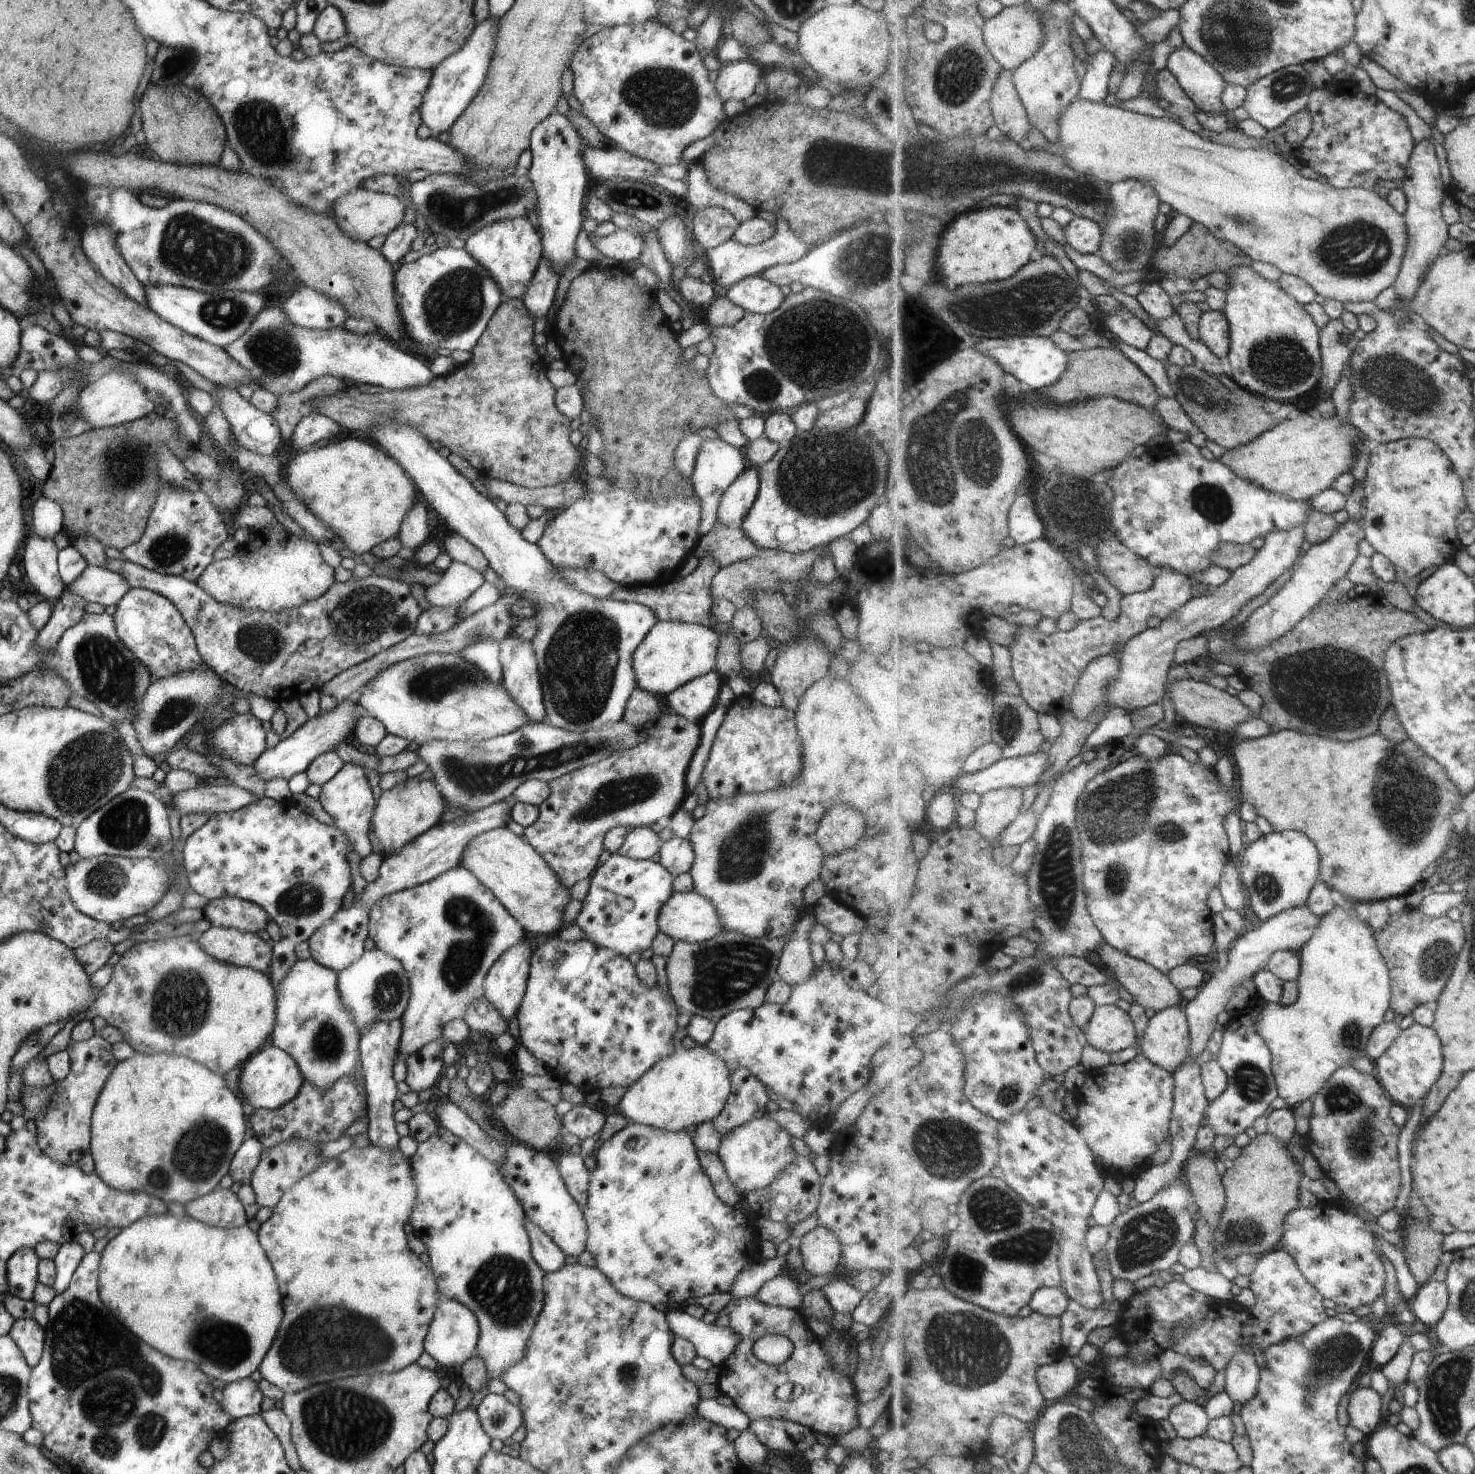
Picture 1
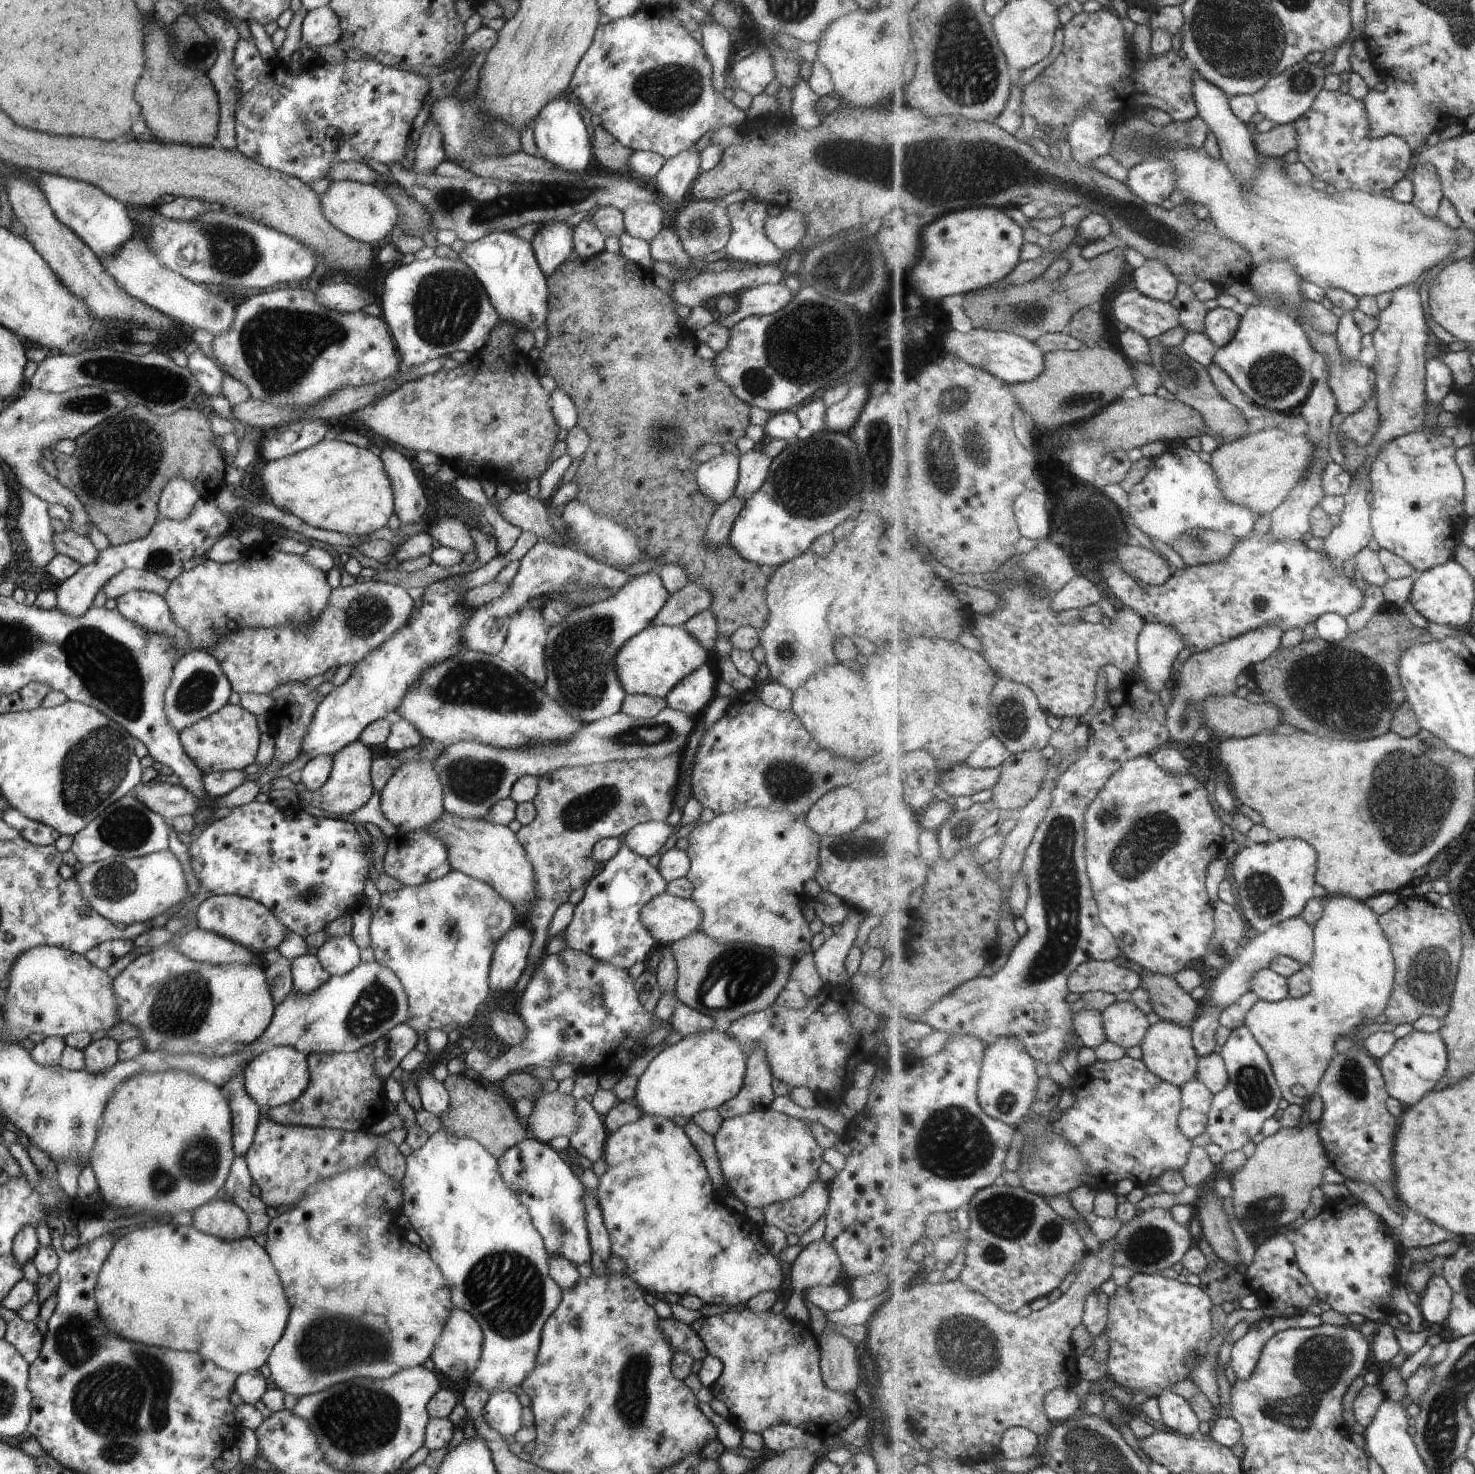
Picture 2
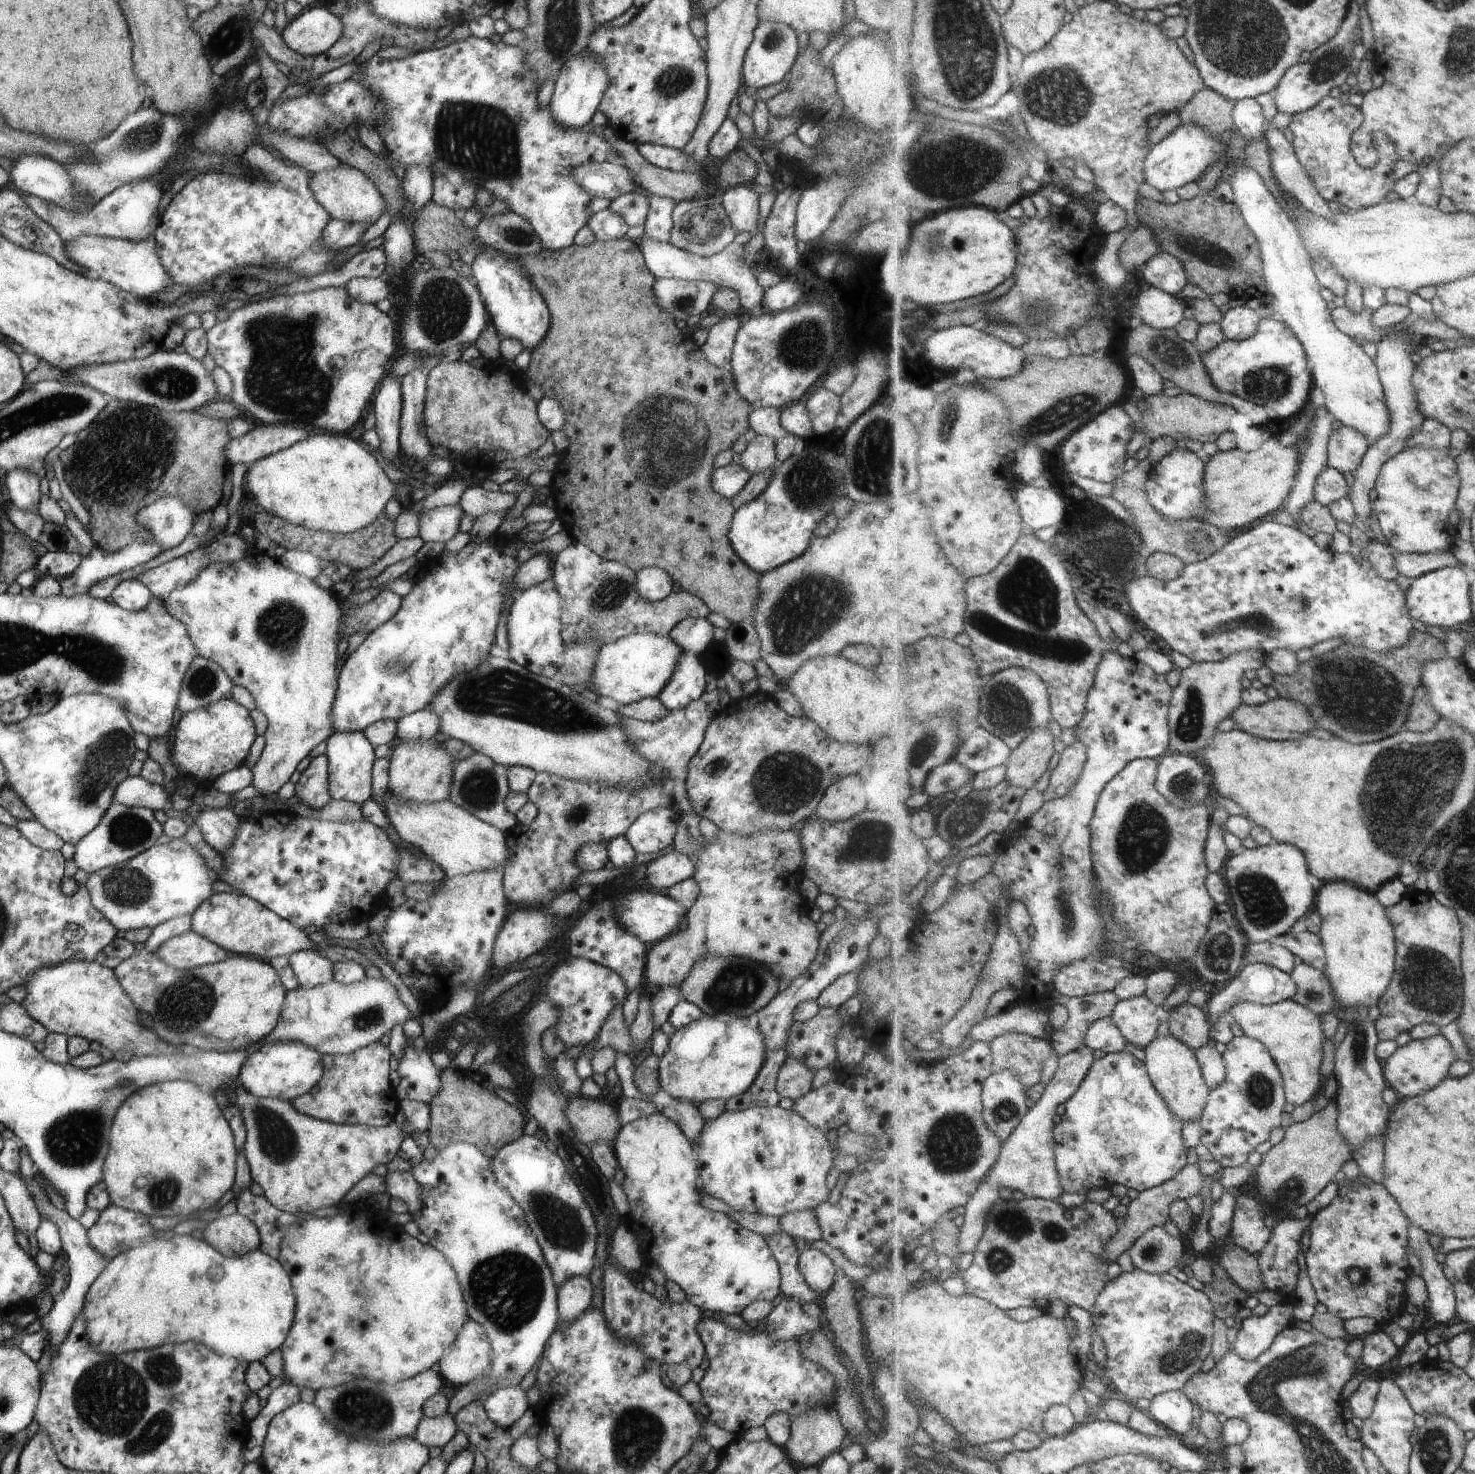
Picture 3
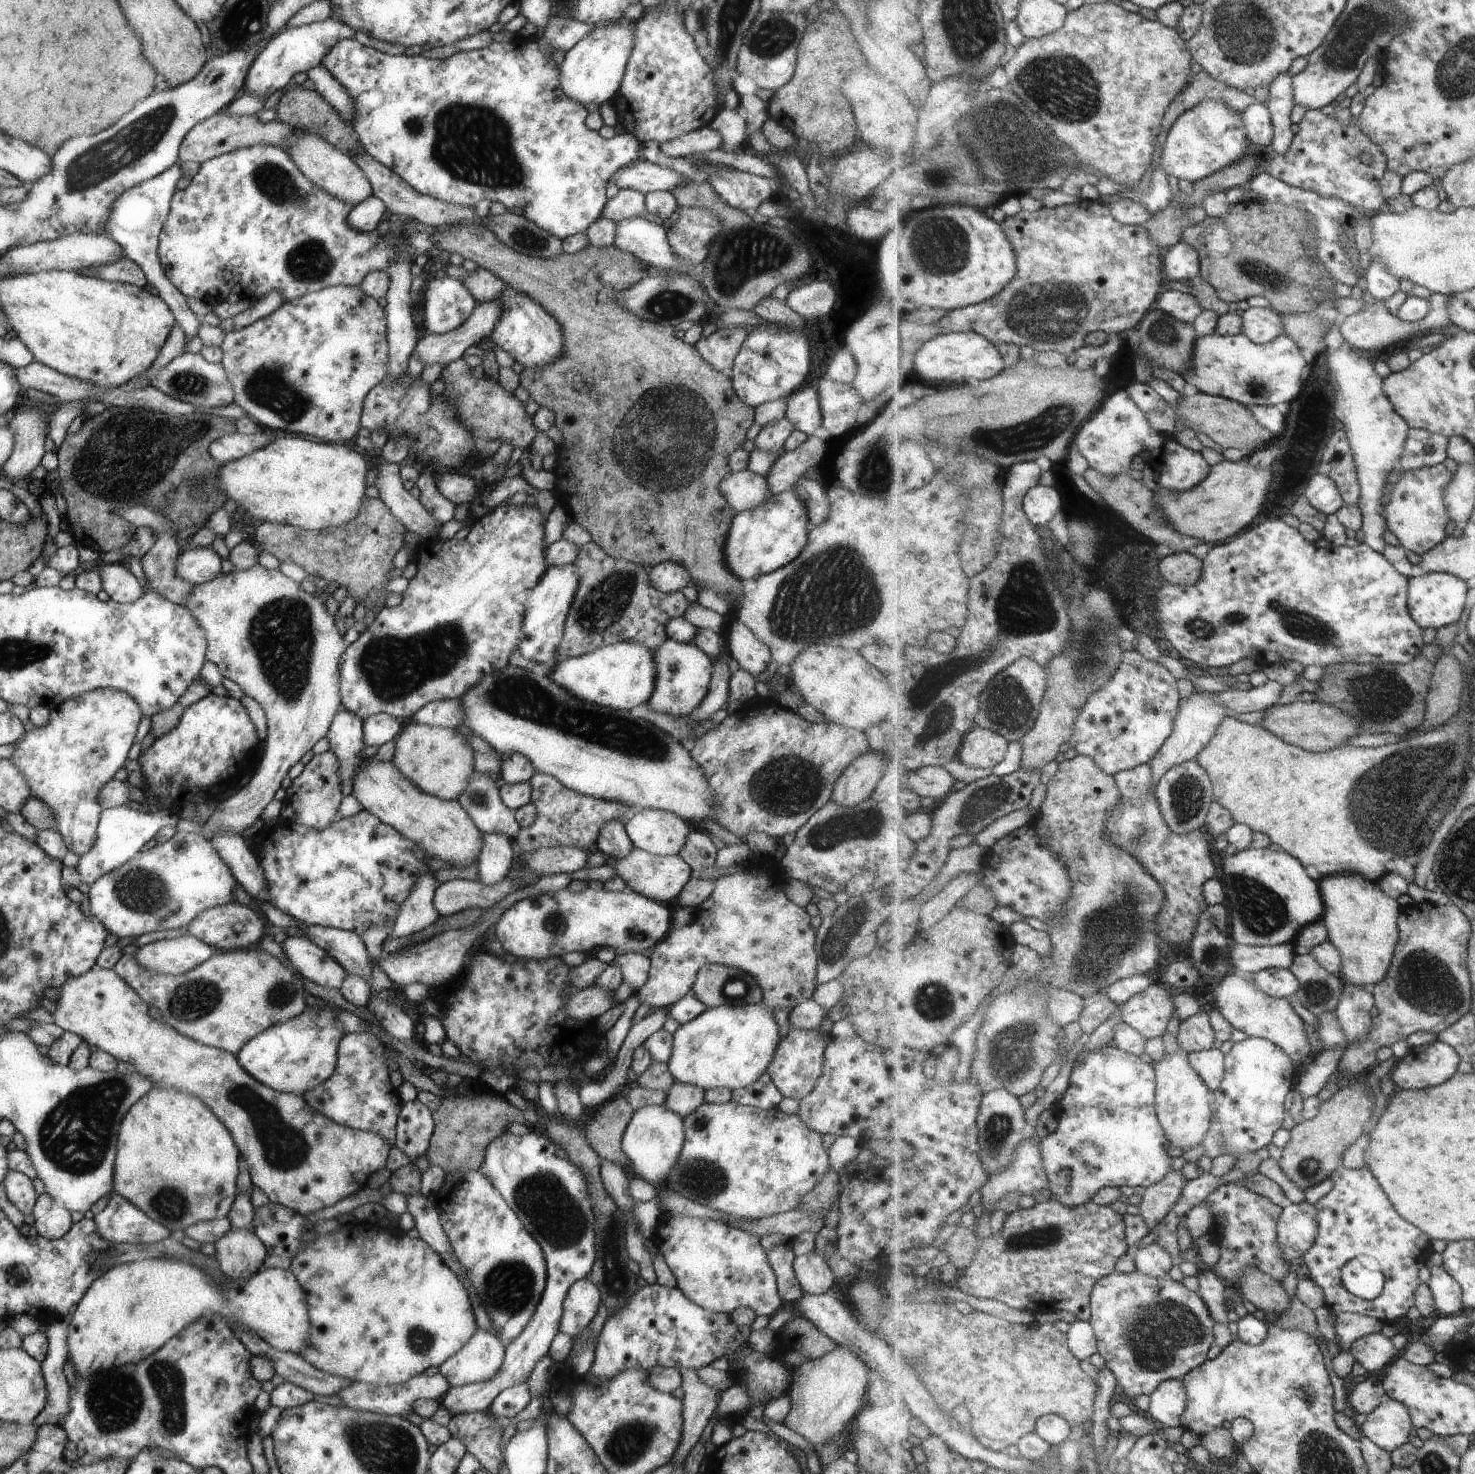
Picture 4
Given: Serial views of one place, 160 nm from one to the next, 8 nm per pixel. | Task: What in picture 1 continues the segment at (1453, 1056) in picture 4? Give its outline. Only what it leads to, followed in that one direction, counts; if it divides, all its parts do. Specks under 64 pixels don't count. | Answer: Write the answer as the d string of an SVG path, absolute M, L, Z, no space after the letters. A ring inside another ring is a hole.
M1415 1022L1402 1031L1393 1046L1374 1062L1377 1079L1395 1103L1402 1104L1408 1109L1423 1102L1439 1080L1444 1069L1444 1050L1442 1039L1429 1028Z

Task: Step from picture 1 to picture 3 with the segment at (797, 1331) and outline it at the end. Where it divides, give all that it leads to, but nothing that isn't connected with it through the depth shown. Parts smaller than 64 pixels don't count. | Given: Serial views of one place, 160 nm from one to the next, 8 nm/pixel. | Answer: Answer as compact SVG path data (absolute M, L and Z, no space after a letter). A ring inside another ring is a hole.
M706 1314L696 1324L696 1331L704 1344L709 1366L698 1383L701 1402L707 1405L709 1414L705 1418L725 1432L740 1436L751 1427L763 1426L765 1419L773 1413L784 1412L789 1418L803 1414L809 1407L826 1407L833 1403L835 1381L833 1375L821 1365L804 1360L799 1354L797 1340L771 1340L765 1331L746 1334L733 1330L721 1322L718 1315Z

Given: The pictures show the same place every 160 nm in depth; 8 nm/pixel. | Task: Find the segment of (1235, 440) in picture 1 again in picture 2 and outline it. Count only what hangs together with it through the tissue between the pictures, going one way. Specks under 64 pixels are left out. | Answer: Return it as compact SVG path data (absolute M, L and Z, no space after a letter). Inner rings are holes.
M1159 339L1150 340L1150 349L1152 364L1160 375L1161 384L1175 398L1196 408L1213 432L1226 442L1230 442L1234 436L1251 434L1249 420L1245 420L1241 410L1219 392L1218 387L1212 381L1210 368L1199 364L1195 359L1191 359L1181 347L1168 347Z

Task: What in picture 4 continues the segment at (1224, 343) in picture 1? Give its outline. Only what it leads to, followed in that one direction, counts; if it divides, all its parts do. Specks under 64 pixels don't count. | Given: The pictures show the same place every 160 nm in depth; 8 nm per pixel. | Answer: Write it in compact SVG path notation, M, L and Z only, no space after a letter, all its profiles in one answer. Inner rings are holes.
M1271 306L1249 307L1240 317L1243 319L1243 333L1257 344L1269 344L1285 334L1282 316Z

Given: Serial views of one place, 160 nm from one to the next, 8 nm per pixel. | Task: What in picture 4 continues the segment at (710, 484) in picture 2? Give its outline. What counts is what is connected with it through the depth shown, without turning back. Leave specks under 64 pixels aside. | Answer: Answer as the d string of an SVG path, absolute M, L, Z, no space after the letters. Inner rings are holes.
M749 469L729 473L718 487L726 504L736 513L753 510L771 496L765 477Z

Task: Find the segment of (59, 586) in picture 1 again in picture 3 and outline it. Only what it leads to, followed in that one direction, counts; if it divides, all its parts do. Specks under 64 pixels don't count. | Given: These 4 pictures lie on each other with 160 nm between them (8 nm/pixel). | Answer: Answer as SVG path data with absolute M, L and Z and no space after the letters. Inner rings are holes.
M12 468L5 473L5 490L17 508L37 512L39 500L38 476L25 468Z

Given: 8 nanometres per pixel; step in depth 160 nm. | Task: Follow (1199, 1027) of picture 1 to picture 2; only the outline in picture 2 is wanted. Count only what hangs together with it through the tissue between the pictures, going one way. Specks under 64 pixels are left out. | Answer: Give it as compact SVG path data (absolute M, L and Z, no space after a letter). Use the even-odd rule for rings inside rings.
M1302 916L1283 921L1263 934L1258 933L1256 938L1245 941L1229 966L1219 971L1210 983L1210 994L1201 1001L1202 1007L1219 1007L1223 1012L1244 994L1254 989L1255 980L1260 976L1261 970L1269 969L1276 956L1285 955L1294 958L1307 967L1315 956L1315 947L1314 926Z

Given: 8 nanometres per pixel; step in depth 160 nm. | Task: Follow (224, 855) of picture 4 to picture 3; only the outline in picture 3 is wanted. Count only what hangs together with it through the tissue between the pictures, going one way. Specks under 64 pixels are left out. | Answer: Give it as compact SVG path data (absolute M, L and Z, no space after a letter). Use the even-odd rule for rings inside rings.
M204 808L193 820L193 823L198 826L202 839L215 852L222 853L232 845L239 818L231 808Z

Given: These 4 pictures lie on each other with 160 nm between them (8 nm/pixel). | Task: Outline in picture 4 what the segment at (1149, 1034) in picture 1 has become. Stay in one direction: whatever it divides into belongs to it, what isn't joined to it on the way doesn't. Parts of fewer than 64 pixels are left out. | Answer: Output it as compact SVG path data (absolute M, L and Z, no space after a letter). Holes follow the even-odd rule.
M1185 1051L1175 1052L1153 1064L1157 1078L1157 1112L1172 1146L1184 1152L1198 1147L1204 1141L1212 1125L1214 1110L1211 1109L1211 1089L1202 1076L1191 1066Z

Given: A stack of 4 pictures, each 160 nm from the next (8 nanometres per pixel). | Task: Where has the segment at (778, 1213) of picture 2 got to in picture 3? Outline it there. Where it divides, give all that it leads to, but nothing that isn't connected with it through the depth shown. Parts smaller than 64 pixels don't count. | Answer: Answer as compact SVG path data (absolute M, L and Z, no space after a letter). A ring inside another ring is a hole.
M814 1209L785 1213L778 1218L778 1223L793 1239L802 1238L808 1242L821 1239L820 1226L816 1221Z

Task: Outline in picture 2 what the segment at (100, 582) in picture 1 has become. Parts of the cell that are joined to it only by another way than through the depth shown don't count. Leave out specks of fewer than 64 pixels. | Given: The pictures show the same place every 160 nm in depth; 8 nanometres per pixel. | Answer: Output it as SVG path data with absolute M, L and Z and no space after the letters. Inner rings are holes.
M126 568L117 571L110 579L107 579L100 588L106 598L116 598L130 590L142 590L157 593L163 596L170 581L161 575L147 572L146 570Z

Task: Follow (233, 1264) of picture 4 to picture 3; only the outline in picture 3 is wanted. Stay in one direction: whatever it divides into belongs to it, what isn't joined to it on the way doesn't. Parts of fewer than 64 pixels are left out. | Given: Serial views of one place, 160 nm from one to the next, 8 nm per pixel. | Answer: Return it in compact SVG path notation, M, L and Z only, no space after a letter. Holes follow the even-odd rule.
M237 1212L219 1215L209 1221L201 1231L203 1240L223 1256L247 1254L257 1249L260 1243L255 1225Z

